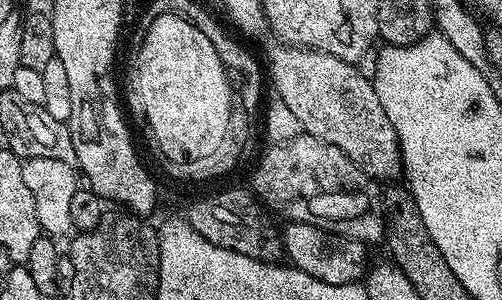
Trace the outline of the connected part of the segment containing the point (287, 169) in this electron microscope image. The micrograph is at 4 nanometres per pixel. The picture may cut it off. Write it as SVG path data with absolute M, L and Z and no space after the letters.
M305 133L267 148L254 171L252 191L275 216L283 215L283 220L292 223L316 225L367 245L383 242L386 216L382 213L379 184L344 152Z

